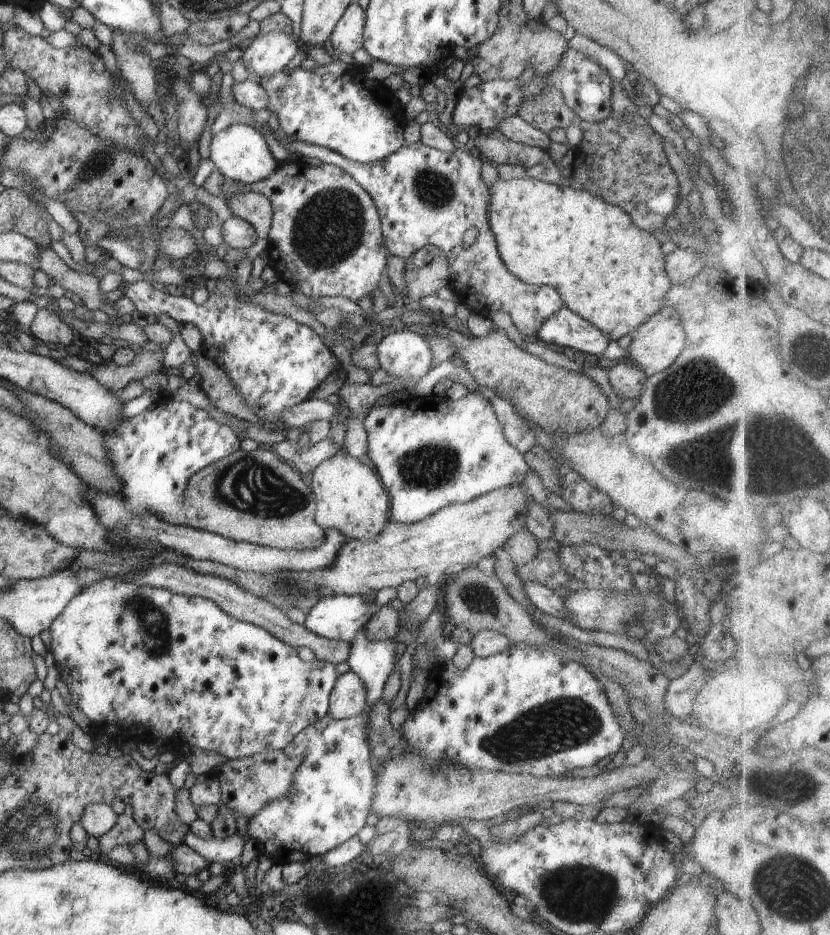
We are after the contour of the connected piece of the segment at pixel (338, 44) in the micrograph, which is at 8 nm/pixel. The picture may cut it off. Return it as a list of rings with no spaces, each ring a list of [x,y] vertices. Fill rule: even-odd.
[[[357,2],[350,3],[330,36],[330,42],[336,52],[353,56],[362,49],[366,11]]]

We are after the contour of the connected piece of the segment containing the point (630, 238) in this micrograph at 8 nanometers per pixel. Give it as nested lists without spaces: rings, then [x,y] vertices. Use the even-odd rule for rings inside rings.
[[[526,177],[514,180],[499,178],[490,186],[488,224],[508,272],[526,284],[555,288],[562,296],[564,306],[604,332],[609,342],[632,334],[640,324],[644,324],[644,320],[648,320],[648,316],[660,312],[662,300],[673,286],[665,272],[661,243],[653,233],[636,227],[621,208],[586,191]]]

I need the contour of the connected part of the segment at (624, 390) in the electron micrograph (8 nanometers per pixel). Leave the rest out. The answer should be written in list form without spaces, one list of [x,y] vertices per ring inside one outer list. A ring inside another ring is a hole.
[[[621,359],[607,370],[609,383],[619,398],[638,400],[644,392],[647,374],[630,360]]]

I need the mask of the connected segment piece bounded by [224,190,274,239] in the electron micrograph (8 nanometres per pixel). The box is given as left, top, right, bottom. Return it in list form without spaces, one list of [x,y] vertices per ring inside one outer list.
[[[238,192],[224,200],[233,217],[241,218],[252,224],[259,238],[267,238],[273,220],[273,208],[269,198],[260,192]]]

